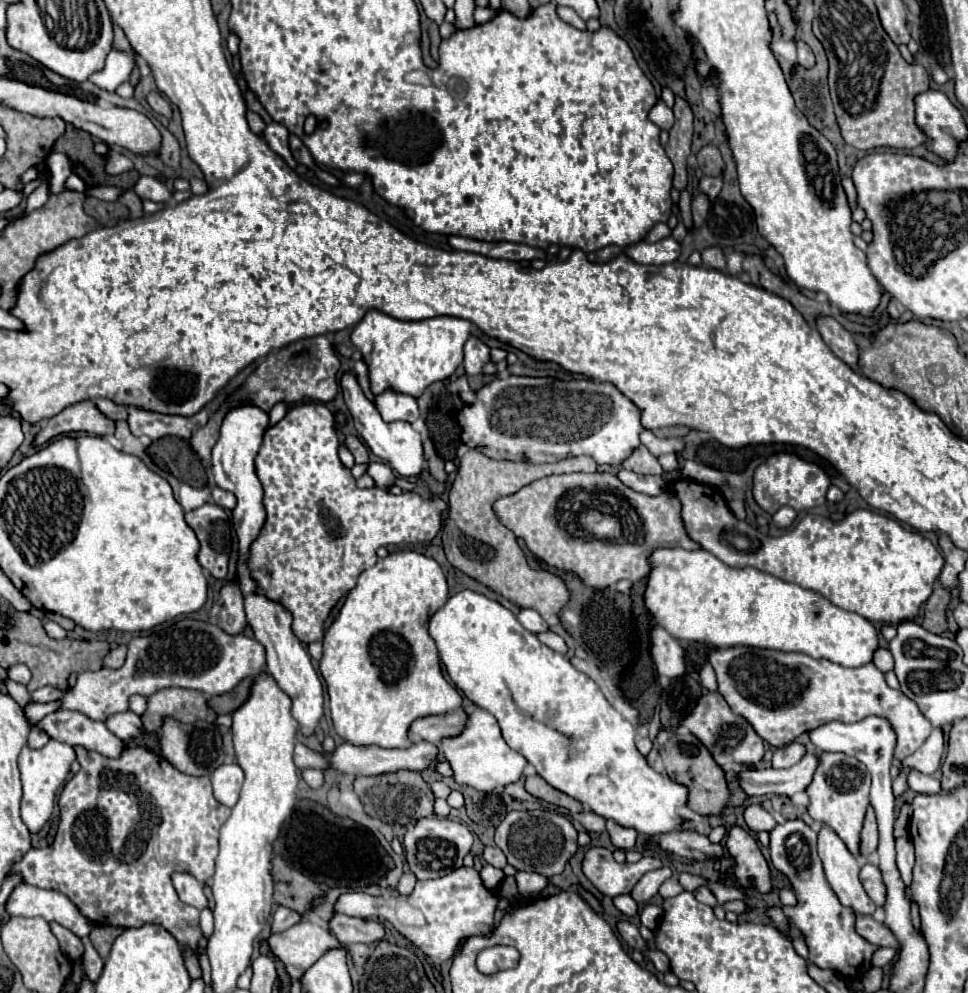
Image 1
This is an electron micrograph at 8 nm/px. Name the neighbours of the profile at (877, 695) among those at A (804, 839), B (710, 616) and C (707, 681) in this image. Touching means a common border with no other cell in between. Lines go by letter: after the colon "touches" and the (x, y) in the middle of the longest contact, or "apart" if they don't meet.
A: apart
B: touches (790, 652)
C: touches (714, 673)

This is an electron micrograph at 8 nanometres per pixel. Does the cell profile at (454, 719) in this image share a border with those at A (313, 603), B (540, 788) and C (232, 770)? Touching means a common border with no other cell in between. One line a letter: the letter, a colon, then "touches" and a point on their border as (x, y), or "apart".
A: apart
B: apart
C: apart

